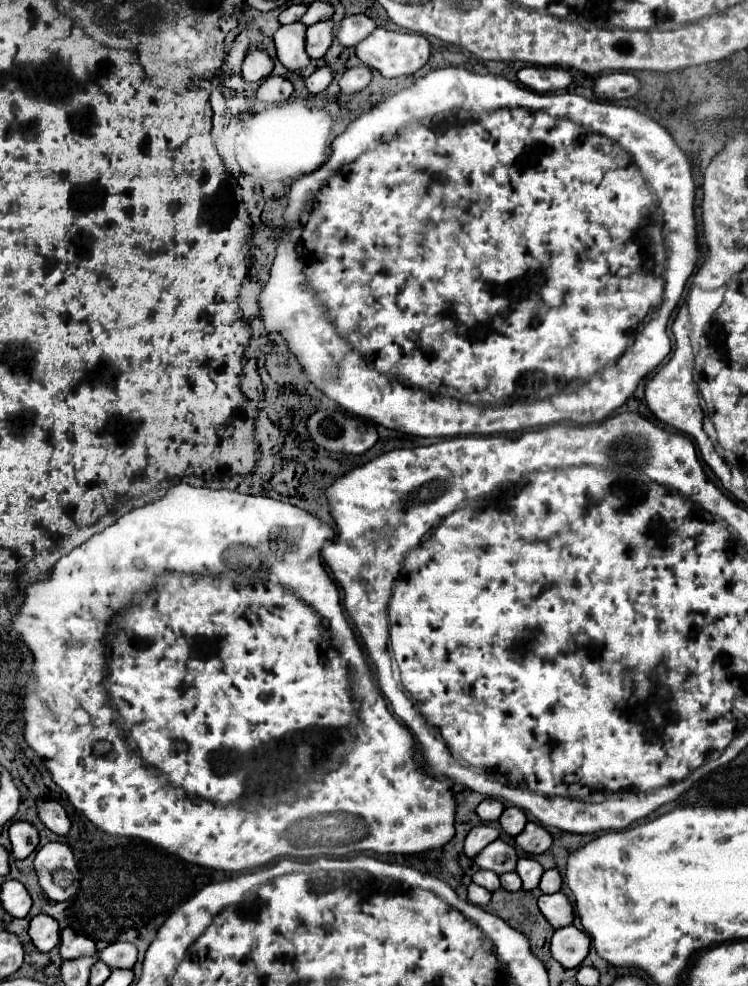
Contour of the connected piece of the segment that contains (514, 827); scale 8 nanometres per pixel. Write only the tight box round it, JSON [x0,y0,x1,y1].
[500,806,528,836]

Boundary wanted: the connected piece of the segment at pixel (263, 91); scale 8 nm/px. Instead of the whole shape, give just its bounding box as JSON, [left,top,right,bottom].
[256,76,292,104]

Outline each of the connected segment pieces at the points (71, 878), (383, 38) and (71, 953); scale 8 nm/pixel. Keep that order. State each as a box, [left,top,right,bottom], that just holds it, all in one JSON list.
[[34,844,82,902],[356,28,430,78],[60,928,96,960]]

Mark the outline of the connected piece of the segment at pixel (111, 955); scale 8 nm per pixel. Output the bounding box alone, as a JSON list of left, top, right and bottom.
[100,942,136,968]

